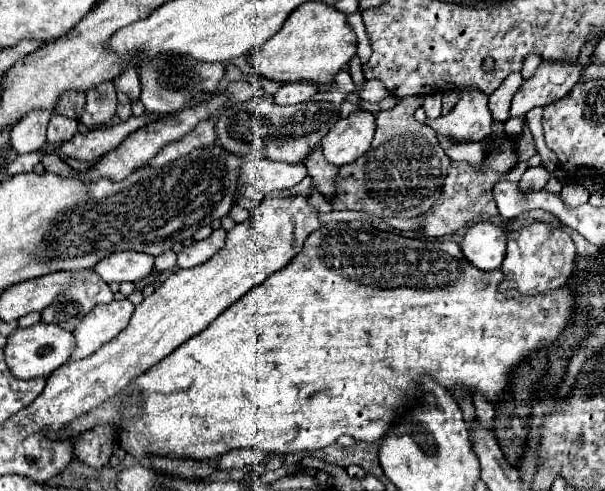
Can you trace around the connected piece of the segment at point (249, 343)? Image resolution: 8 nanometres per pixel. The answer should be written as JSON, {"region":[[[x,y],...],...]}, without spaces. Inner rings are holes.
{"region":[[[333,221],[333,223],[323,223],[317,231],[313,231],[305,245],[303,251],[291,261],[291,265],[283,267],[269,279],[265,279],[261,285],[253,287],[243,295],[237,303],[233,303],[223,315],[215,319],[207,329],[203,329],[199,335],[191,337],[183,347],[177,347],[163,363],[157,363],[151,367],[151,371],[143,373],[135,383],[129,383],[127,391],[123,395],[115,395],[115,399],[109,399],[103,403],[103,407],[97,407],[91,411],[91,415],[81,415],[75,423],[67,425],[63,431],[47,435],[49,439],[67,439],[67,437],[77,437],[85,431],[95,429],[95,425],[115,425],[117,427],[117,445],[125,449],[129,455],[135,459],[141,459],[145,455],[163,455],[163,457],[175,457],[175,459],[211,459],[219,457],[231,449],[243,449],[243,447],[257,447],[257,449],[267,449],[271,453],[295,453],[295,451],[315,451],[323,449],[331,443],[337,441],[339,435],[349,435],[357,441],[379,441],[383,435],[391,429],[391,421],[405,411],[409,403],[419,395],[419,383],[417,377],[429,375],[433,377],[439,385],[445,389],[453,391],[453,385],[459,383],[463,385],[469,393],[481,391],[489,401],[497,401],[503,397],[503,391],[509,383],[509,373],[513,367],[519,365],[531,351],[537,351],[539,347],[553,343],[559,339],[563,327],[571,323],[571,303],[573,295],[567,287],[547,291],[543,295],[535,297],[521,297],[521,299],[507,299],[499,291],[499,283],[503,281],[501,271],[481,271],[473,267],[461,253],[459,245],[455,241],[419,241],[419,239],[407,239],[397,233],[389,231],[379,231],[369,227],[363,221]],[[129,397],[137,397],[141,401],[141,415],[135,417],[125,417],[121,403],[125,403]]]}

